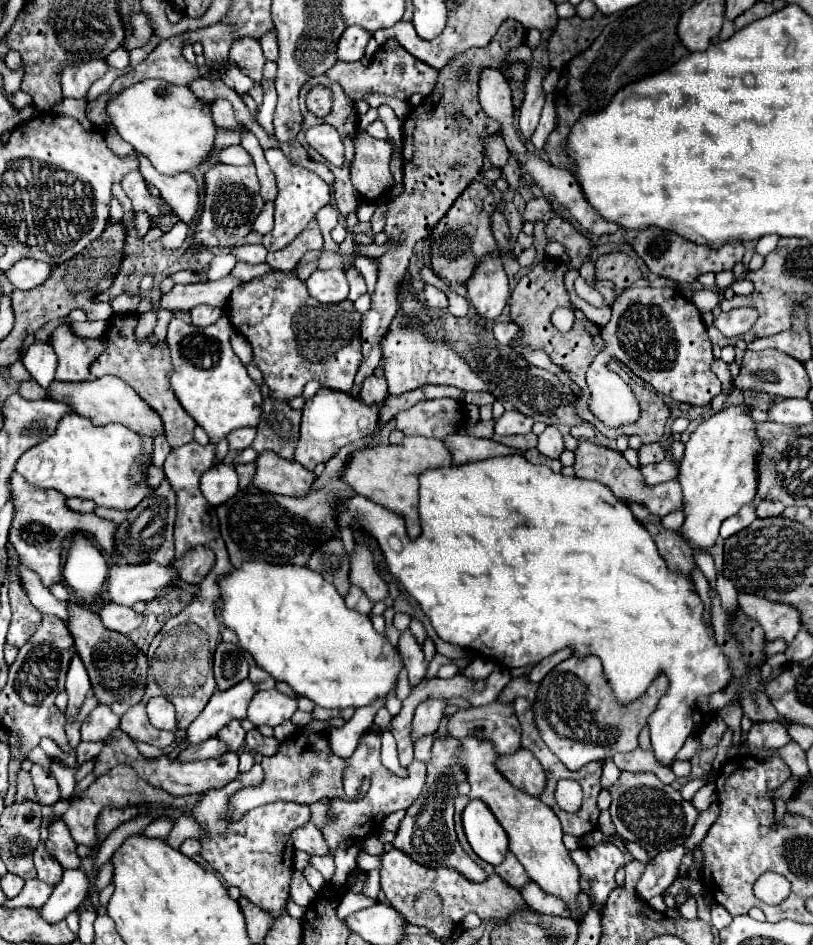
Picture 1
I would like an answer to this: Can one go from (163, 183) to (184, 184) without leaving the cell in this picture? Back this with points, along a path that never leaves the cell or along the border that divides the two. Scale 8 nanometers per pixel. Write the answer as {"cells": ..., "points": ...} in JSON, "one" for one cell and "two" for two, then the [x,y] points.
{"cells":"one","points":[[173,186]]}

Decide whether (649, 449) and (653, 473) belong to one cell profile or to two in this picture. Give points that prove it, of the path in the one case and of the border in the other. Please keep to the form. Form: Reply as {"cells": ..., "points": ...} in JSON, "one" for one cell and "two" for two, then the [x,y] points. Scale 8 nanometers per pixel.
{"cells":"two","points":[[641,465],[655,464],[658,462],[663,462],[665,459],[669,458]]}

